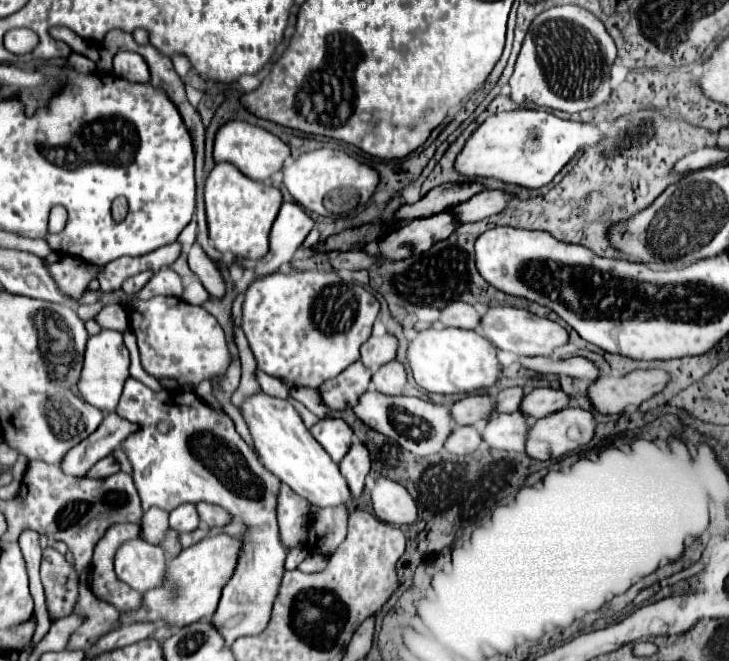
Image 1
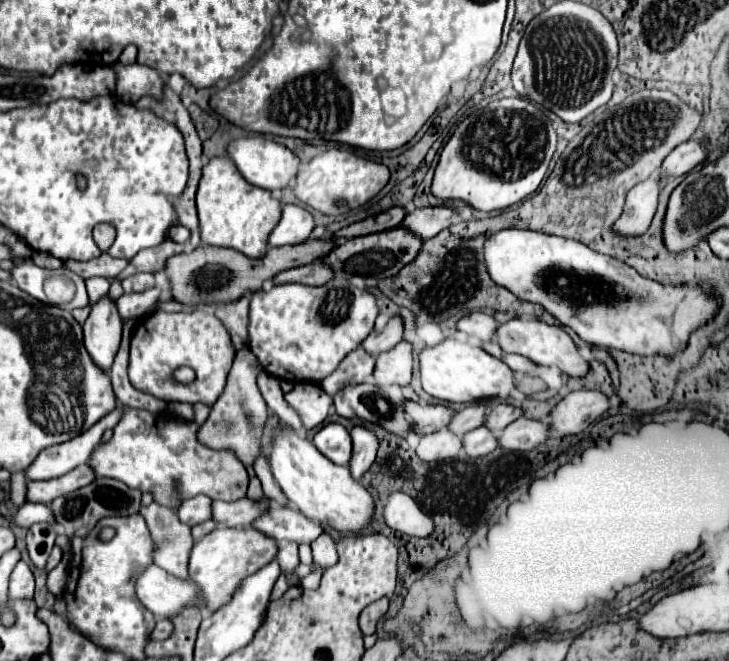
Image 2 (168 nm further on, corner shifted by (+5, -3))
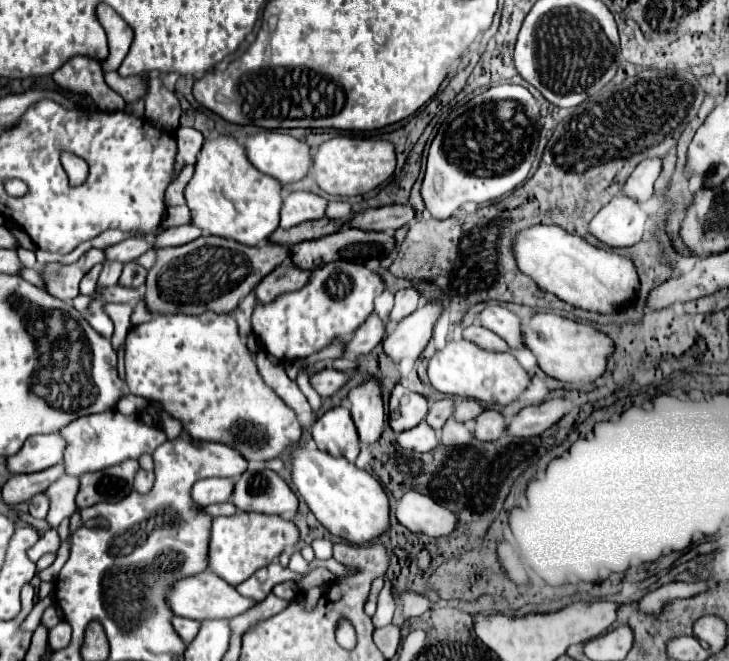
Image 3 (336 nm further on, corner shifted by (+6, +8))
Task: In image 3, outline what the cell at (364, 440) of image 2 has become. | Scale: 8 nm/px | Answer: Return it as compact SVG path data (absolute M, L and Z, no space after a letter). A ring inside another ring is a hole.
M367 380L365 384L353 388L347 396L349 412L357 426L359 440L363 446L377 442L383 434L385 414L381 402L381 390L377 380Z

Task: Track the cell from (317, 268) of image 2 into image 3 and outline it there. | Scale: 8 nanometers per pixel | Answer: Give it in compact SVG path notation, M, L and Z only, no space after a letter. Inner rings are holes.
M285 260L285 264L277 266L259 282L259 286L255 288L255 296L259 302L271 302L273 296L303 288L309 280L309 274L311 271L301 270L291 260Z

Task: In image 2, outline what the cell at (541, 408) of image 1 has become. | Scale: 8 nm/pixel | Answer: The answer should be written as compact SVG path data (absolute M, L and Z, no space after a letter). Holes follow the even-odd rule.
M492 403L490 411L484 419L484 427L498 435L498 431L502 431L502 427L506 427L506 423L512 423L518 417L522 417L520 409L516 409L512 405L506 405L506 403L496 403L496 405Z

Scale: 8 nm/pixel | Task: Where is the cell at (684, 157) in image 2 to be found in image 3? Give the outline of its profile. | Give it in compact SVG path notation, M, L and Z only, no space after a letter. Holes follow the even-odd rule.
M649 158L643 160L625 182L625 194L639 202L645 202L647 198L651 198L653 184L661 172L661 164L663 164L661 160L649 160Z

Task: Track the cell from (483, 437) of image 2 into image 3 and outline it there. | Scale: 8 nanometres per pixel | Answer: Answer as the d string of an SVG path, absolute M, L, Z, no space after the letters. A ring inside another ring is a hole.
M449 420L443 426L441 432L441 442L449 444L449 446L461 446L461 444L469 444L473 440L473 428L465 422L457 422L457 420Z

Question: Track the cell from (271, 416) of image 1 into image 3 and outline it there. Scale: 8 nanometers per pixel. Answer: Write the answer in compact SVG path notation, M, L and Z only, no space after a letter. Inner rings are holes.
M295 444L291 448L289 470L291 470L291 480L295 484L297 494L307 502L309 510L315 514L315 518L331 534L341 536L341 538L345 538L347 542L353 542L353 544L363 544L363 542L377 538L381 532L387 530L387 526L389 526L389 500L387 500L387 494L381 488L381 484L369 472L359 470L355 464L347 462L345 458L329 456L327 452L321 452L319 448L309 448L305 444L303 446Z

